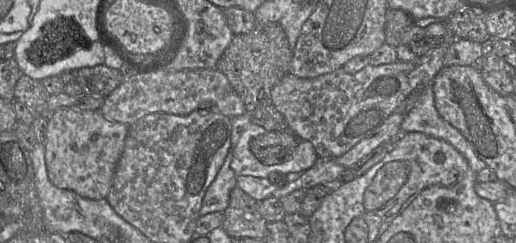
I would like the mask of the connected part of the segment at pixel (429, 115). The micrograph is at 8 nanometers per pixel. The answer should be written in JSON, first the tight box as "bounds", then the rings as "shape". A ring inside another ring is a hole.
{"bounds":[401,83,487,174],"shape":[[[432,83],[418,90],[418,100],[402,122],[401,134],[409,132],[421,132],[446,141],[466,159],[476,174],[487,167],[486,163],[477,157],[466,138],[436,110]]]}

